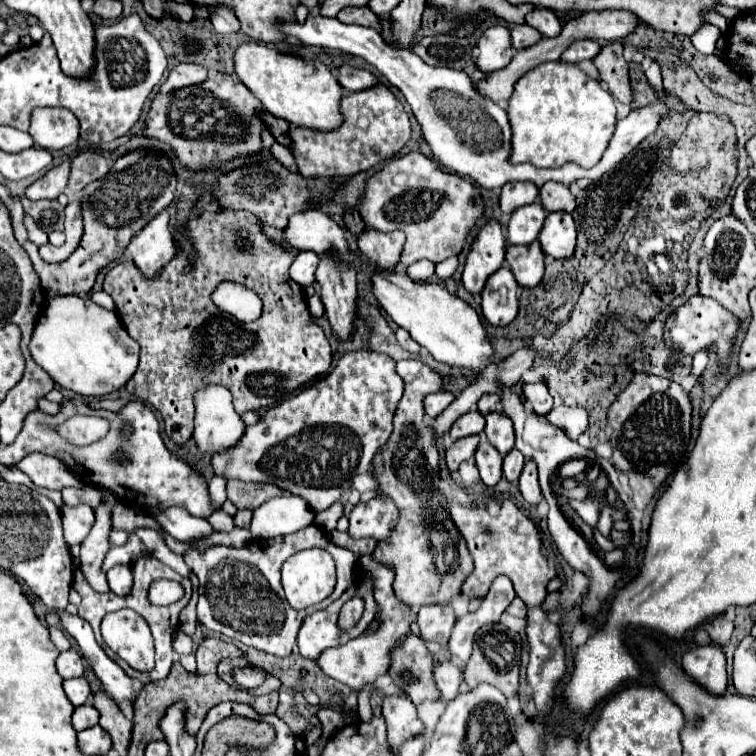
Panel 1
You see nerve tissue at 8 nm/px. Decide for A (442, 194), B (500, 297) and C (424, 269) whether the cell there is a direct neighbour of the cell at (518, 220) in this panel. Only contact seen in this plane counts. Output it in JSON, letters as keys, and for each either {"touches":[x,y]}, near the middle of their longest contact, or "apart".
{"A":"apart","B":"apart","C":"apart"}

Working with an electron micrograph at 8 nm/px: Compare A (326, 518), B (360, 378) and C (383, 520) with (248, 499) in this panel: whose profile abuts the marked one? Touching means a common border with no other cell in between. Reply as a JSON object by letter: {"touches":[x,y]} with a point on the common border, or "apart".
{"A":"apart","B":{"touches":[260,482]},"C":"apart"}

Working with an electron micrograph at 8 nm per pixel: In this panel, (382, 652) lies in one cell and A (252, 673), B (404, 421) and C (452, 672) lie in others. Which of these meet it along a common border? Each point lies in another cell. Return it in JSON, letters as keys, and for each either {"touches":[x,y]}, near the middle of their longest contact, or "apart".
{"A":"apart","B":{"touches":[392,581]},"C":"apart"}

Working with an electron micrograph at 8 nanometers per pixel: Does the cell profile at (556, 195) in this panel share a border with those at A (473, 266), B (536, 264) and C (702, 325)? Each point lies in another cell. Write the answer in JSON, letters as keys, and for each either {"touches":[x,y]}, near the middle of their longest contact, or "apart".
{"A":"apart","B":"apart","C":"apart"}

